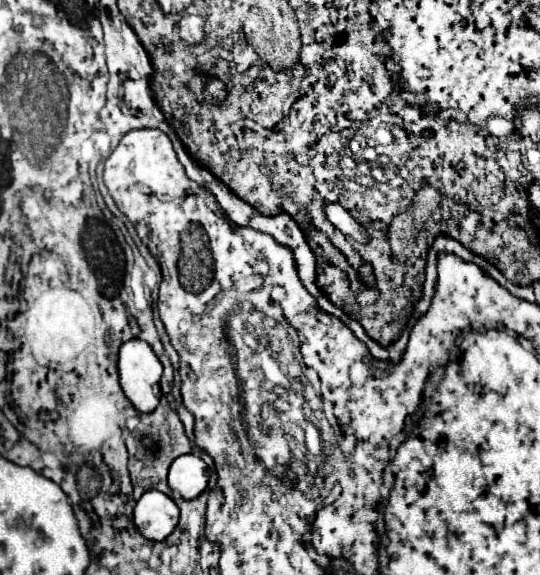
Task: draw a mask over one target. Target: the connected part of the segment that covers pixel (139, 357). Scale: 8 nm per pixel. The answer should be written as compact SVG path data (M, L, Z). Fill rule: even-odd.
M133 338L121 344L119 350L119 382L125 396L139 412L151 412L159 404L159 378L163 366L155 356L153 348Z

